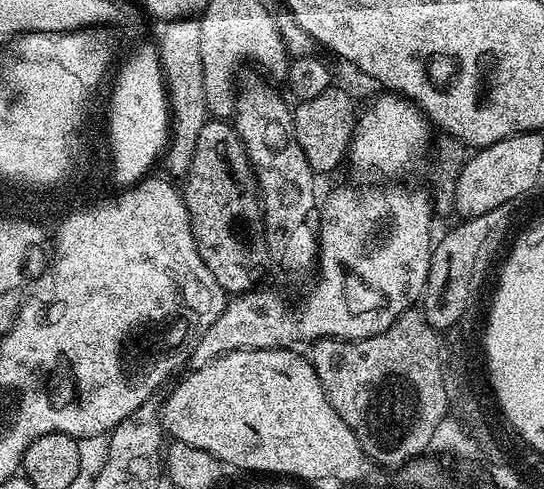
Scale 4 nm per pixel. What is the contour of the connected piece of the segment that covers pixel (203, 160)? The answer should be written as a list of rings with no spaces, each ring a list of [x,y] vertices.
[[[209,120],[198,132],[198,144],[194,148],[194,160],[182,182],[184,203],[190,216],[190,228],[198,248],[198,256],[214,272],[214,280],[229,295],[245,293],[257,285],[256,282],[270,266],[266,236],[264,235],[263,212],[256,177],[247,156],[247,150],[233,123],[228,120]]]

